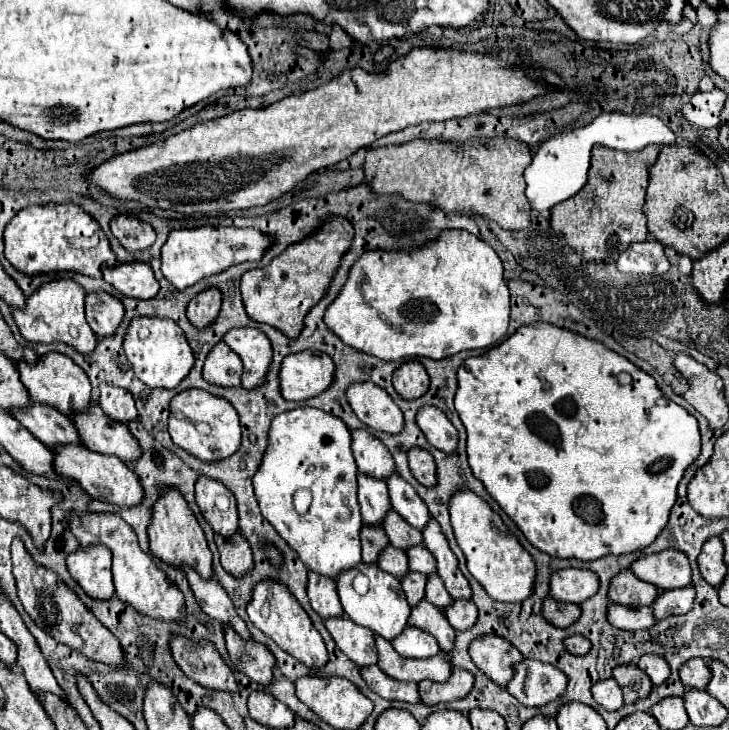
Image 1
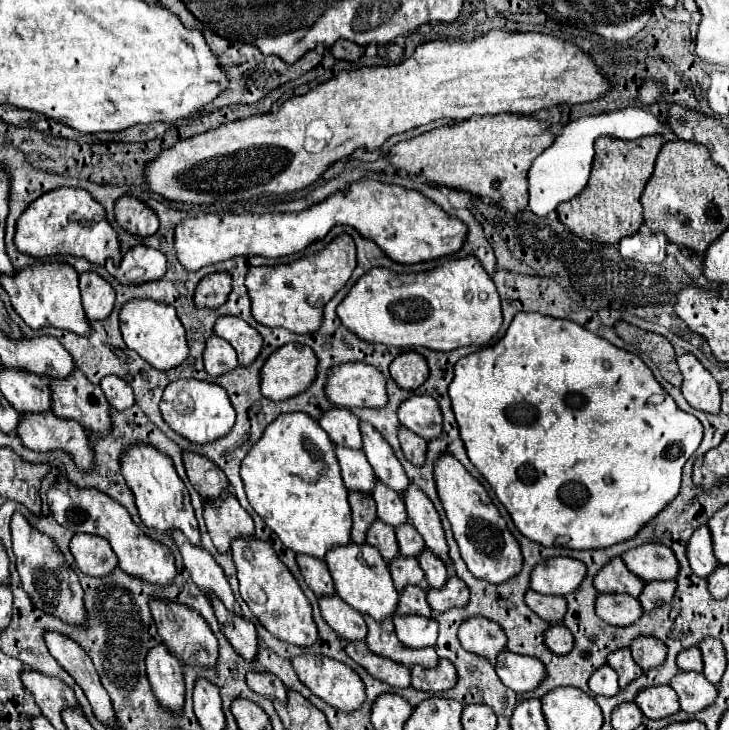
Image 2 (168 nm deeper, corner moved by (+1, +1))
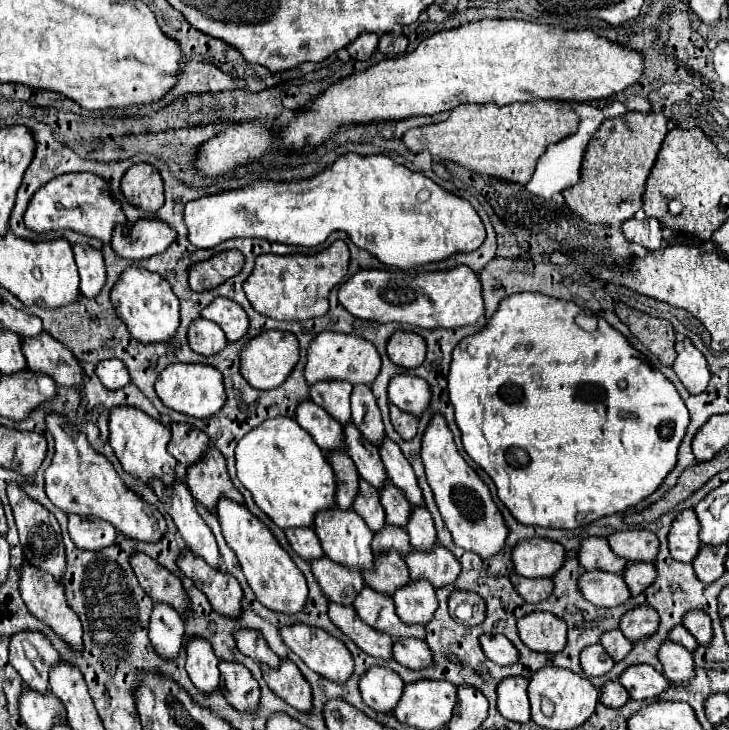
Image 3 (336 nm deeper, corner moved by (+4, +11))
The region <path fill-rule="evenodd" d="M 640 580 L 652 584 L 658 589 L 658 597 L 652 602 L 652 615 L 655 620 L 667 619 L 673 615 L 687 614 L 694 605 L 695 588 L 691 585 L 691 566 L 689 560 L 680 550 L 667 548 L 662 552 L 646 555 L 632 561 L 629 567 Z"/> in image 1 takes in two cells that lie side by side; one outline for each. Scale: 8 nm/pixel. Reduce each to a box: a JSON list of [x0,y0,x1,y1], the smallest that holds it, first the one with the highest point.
[[629,548,691,591],[651,585,696,621]]

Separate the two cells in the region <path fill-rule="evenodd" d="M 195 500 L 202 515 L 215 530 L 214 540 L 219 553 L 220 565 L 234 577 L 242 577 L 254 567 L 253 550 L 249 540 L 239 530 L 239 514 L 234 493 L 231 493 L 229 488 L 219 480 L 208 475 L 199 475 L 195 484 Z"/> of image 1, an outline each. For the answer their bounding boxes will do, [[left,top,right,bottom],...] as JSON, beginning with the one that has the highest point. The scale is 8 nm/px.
[[195,475,238,538],[215,529,254,577]]

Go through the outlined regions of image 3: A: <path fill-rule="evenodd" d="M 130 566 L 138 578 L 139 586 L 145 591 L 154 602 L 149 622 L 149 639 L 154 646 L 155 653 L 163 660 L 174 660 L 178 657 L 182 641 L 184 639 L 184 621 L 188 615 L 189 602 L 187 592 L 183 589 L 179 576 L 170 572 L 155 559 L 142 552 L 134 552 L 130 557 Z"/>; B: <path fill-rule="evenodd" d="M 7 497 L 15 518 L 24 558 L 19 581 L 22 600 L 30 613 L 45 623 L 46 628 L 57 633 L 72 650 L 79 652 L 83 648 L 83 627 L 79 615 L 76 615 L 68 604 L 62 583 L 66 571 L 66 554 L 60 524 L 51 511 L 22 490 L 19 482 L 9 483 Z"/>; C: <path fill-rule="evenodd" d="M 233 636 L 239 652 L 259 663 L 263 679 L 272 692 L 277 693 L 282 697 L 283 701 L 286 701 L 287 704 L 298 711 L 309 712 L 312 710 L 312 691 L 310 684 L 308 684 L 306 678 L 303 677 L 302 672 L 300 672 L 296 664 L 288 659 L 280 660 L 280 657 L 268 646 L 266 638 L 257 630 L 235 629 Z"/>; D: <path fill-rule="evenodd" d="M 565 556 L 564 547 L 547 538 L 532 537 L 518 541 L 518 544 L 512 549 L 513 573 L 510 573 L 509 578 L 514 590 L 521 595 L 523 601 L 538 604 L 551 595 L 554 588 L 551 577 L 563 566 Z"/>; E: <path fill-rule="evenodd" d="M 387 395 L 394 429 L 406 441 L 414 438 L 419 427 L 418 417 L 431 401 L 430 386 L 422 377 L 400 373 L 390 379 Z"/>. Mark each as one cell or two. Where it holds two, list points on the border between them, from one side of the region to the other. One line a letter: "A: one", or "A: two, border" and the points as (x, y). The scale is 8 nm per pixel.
A: two, border (154, 604), (171, 604), (180, 613), (185, 615)
B: two, border (24, 560), (43, 571), (61, 580)
C: two, border (280, 660), (275, 668), (265, 663), (259, 664)
D: two, border (513, 572), (531, 578), (544, 576), (550, 578)
E: two, border (390, 403), (404, 410), (417, 417)

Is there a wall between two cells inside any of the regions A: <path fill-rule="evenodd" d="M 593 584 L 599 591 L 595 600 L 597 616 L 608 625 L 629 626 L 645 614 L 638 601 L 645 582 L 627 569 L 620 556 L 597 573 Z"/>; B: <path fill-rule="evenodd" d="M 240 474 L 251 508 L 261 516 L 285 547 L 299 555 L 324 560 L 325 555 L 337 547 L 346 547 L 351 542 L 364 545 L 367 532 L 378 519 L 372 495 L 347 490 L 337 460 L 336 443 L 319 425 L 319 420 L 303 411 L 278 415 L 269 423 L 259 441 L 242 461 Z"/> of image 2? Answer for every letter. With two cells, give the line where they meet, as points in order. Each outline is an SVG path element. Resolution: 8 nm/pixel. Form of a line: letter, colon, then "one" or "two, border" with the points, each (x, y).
A: two, border (599, 593), (625, 593), (637, 598)
B: two, border (349, 491), (347, 499), (352, 519), (350, 535), (352, 541)

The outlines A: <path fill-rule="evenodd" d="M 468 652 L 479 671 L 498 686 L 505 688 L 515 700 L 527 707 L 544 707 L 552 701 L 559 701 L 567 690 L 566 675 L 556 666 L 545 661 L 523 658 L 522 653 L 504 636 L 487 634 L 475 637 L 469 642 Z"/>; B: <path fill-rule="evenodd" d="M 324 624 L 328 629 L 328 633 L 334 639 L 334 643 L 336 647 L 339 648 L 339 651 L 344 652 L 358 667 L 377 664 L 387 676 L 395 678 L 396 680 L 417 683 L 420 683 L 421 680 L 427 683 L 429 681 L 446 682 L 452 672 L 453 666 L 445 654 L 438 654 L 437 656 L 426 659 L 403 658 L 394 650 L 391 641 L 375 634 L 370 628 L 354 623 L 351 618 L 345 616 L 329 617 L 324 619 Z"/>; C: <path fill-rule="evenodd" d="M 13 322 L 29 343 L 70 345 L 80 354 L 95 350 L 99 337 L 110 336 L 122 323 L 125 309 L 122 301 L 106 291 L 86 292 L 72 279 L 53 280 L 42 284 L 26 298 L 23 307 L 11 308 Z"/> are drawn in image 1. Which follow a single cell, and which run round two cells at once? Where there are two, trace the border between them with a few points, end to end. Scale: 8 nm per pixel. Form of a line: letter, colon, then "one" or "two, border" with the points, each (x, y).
A: two, border (523, 658), (511, 667), (512, 675), (505, 687)
B: two, border (375, 634), (373, 639), (377, 663)
C: two, border (87, 293), (84, 296), (85, 320), (98, 337)

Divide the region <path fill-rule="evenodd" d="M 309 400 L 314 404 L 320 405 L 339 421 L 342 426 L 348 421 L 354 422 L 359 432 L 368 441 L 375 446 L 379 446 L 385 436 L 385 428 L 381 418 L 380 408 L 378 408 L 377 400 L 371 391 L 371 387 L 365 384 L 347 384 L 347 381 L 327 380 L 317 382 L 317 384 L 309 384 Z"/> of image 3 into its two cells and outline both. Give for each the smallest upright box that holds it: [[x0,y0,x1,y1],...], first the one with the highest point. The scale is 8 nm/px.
[[309,380,353,426],[350,384,385,446]]

